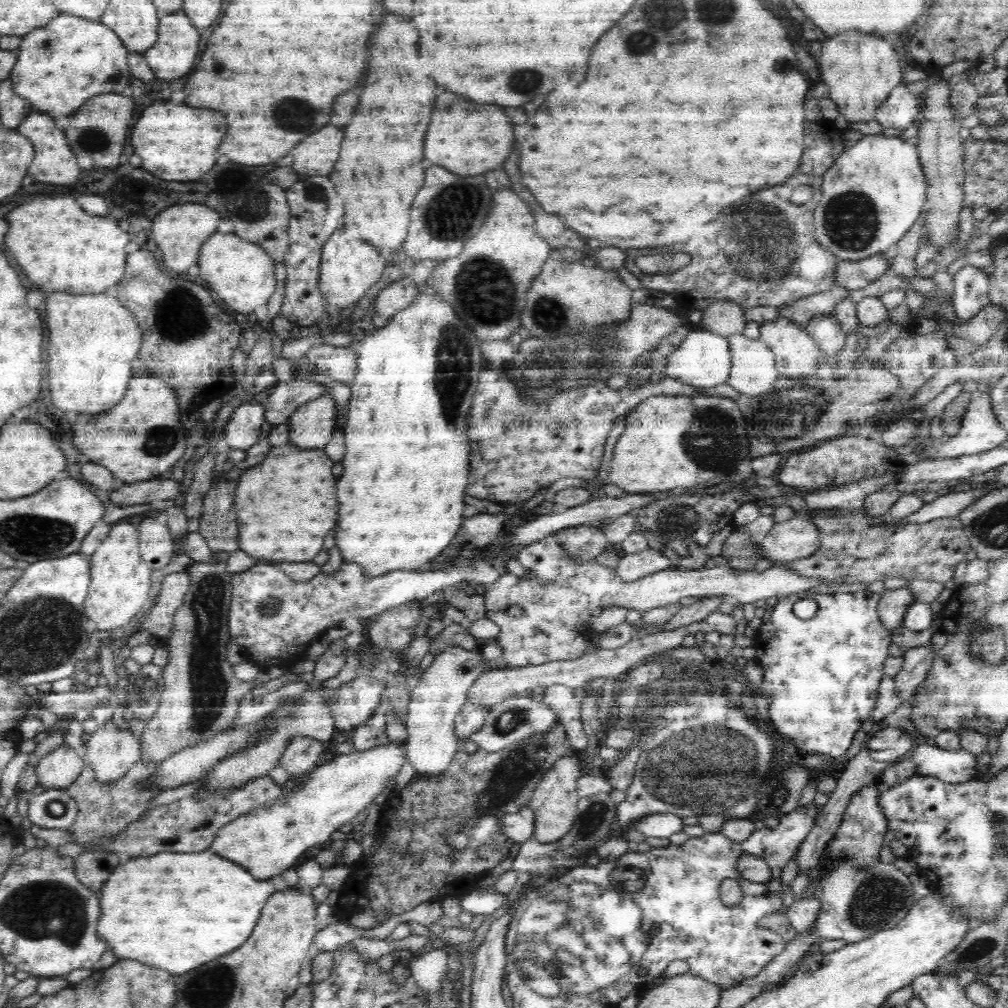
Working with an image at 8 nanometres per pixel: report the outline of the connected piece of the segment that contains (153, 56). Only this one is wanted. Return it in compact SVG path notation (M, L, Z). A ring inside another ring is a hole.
M182 10L161 15L157 24L157 38L152 47L145 50L143 56L156 77L164 80L176 80L192 70L196 54L200 52L200 31L192 24Z

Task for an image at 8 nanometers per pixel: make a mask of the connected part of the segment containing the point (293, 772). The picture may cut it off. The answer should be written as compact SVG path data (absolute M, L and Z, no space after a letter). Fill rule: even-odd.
M304 735L295 737L288 742L288 746L285 746L279 762L290 778L311 772L318 764L320 756L324 754L323 742Z

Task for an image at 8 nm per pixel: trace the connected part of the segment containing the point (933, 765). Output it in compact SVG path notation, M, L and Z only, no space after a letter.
M928 744L915 745L913 751L908 757L916 765L917 772L924 776L934 776L944 783L964 783L968 779L974 778L979 771L984 770L978 767L975 756L966 750L945 750L938 746L929 746Z

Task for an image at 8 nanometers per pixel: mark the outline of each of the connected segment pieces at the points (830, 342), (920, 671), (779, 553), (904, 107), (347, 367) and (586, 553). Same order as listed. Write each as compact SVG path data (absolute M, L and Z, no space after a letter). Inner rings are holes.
M832 315L811 318L805 326L807 333L816 341L824 356L839 353L845 345L846 333L842 331L838 319Z
M928 643L906 650L902 658L904 666L893 680L898 697L908 700L916 697L920 684L926 680L932 664L937 660L937 653L933 652L931 644Z
M795 516L776 523L765 534L760 545L768 559L788 563L816 552L819 547L819 529L812 522Z
M902 82L887 94L884 102L875 110L875 119L883 129L893 128L904 131L910 130L912 122L918 120L922 100Z
M323 343L310 347L305 358L312 362L318 373L325 374L349 384L356 372L357 353L355 347L338 347Z
M596 524L592 527L578 525L568 527L557 532L560 545L572 554L576 562L596 558L604 550L610 549L611 544L604 534L604 528L599 529Z

